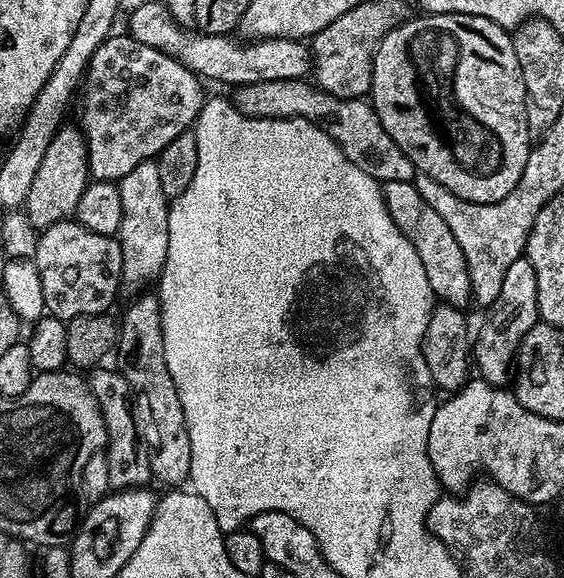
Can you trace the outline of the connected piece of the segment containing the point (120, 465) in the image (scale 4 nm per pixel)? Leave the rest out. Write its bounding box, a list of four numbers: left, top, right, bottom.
[87,366,149,490]

